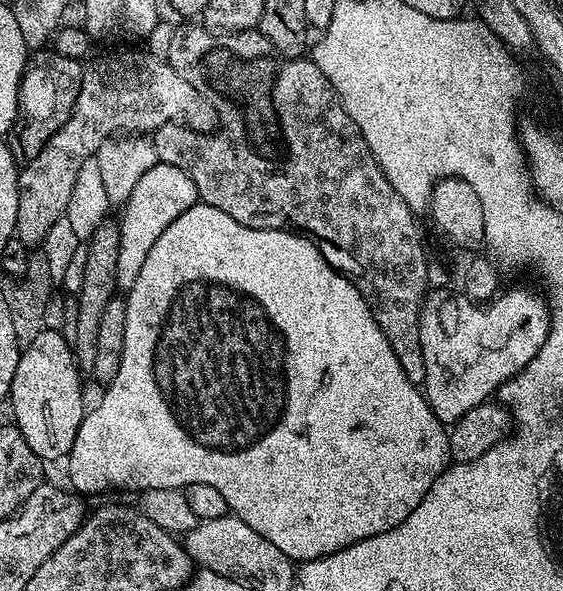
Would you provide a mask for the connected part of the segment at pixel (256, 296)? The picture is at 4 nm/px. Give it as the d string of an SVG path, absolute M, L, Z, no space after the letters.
M197 201L196 205L186 212L182 212L182 216L178 216L178 220L174 220L174 224L170 224L170 228L166 228L166 232L162 232L162 236L158 236L158 240L154 240L154 248L150 248L150 252L142 264L142 272L138 276L138 280L134 280L134 288L130 288L126 292L126 348L122 352L121 367L118 368L116 378L103 393L104 399L93 410L91 407L85 413L84 419L81 420L81 426L77 430L77 436L74 437L73 448L66 457L68 478L72 481L70 486L75 493L89 496L88 494L100 494L103 490L143 492L145 490L178 490L190 484L210 484L210 488L215 488L222 495L222 500L226 500L229 511L235 517L250 524L250 528L254 528L254 532L258 532L258 536L270 540L270 544L274 544L274 548L278 548L278 552L282 552L296 564L309 562L324 554L333 554L350 544L361 542L370 536L378 536L382 532L402 524L402 520L406 520L406 516L410 516L410 512L414 512L414 508L418 508L418 504L422 504L426 492L430 492L430 488L438 480L442 471L448 469L450 465L449 431L446 429L445 423L440 422L438 416L434 416L434 412L428 407L428 399L424 397L421 387L414 385L406 376L406 372L402 372L402 366L398 364L398 358L394 356L394 348L390 348L390 342L386 340L382 328L378 328L378 322L374 320L374 316L370 312L366 300L360 295L360 289L357 288L355 282L333 268L322 256L322 252L311 238L290 230L246 228L242 224L238 224L238 220L234 220L234 216L226 216L226 212L213 206L207 206L205 202L201 201Z

